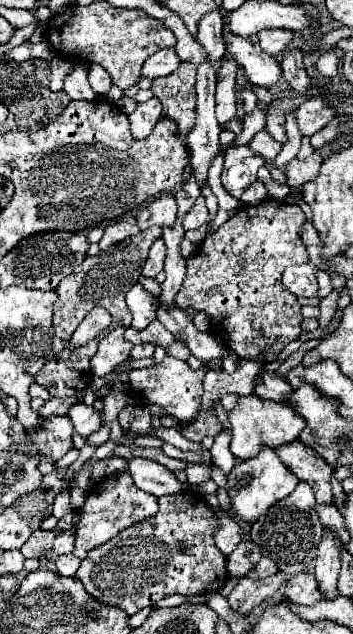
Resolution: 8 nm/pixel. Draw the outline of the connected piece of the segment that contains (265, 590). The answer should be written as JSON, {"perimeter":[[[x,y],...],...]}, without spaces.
{"perimeter":[[[281,570],[275,576],[267,576],[263,580],[251,580],[245,576],[237,582],[237,586],[233,588],[227,600],[233,610],[241,614],[251,614],[253,608],[269,600],[285,580],[287,580],[287,574]]]}

